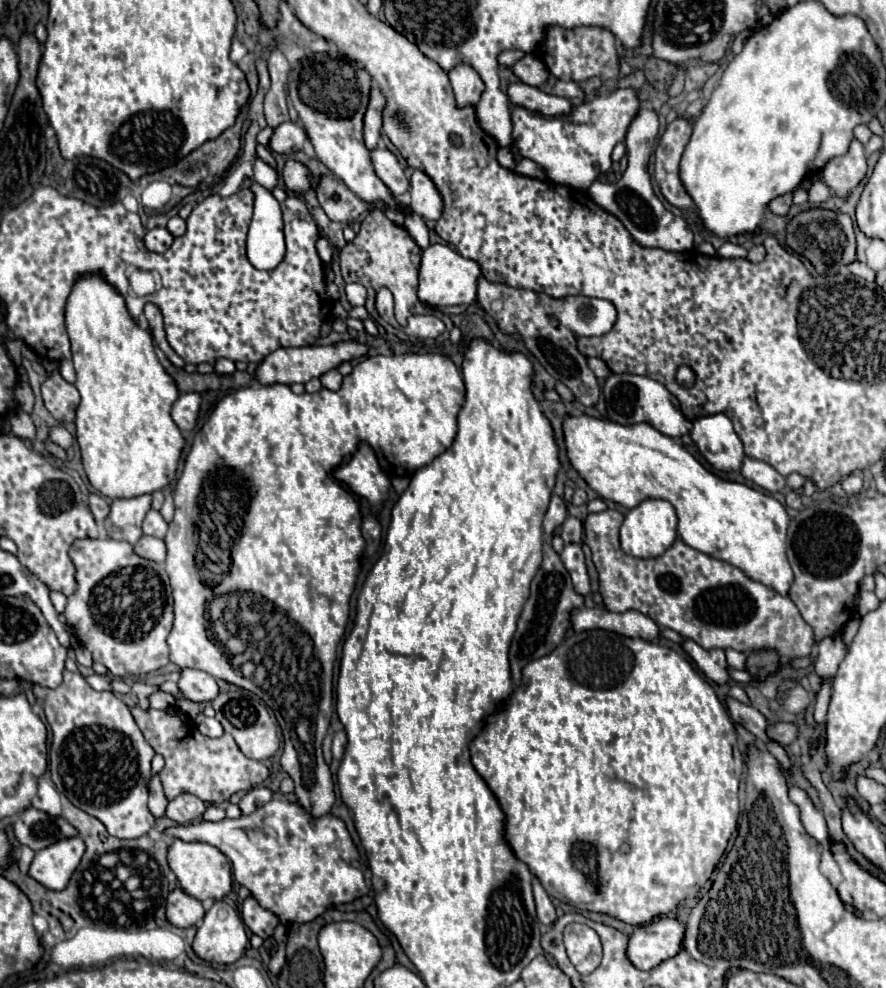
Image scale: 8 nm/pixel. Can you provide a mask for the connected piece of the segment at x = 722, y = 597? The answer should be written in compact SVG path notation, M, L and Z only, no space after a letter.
M604 510L600 514L588 514L584 524L586 544L592 550L592 560L600 578L600 594L604 598L604 606L610 612L626 612L626 610L638 610L646 616L650 616L658 626L672 628L684 638L690 638L698 642L704 650L712 648L732 648L738 652L756 652L756 650L776 650L780 658L804 658L812 652L816 646L816 638L812 628L804 624L804 618L800 616L800 610L796 604L792 604L792 598L786 594L778 594L774 588L768 588L750 576L746 576L740 568L720 562L710 554L704 554L700 550L690 548L684 544L682 538L678 538L662 556L658 558L634 558L622 552L618 530L624 520L624 516L616 510Z

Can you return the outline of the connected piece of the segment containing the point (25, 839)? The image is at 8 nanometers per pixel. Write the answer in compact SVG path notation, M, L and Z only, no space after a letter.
M36 808L24 810L16 820L12 822L14 836L22 846L30 846L34 852L62 840L76 836L76 828L68 824L64 818L48 816Z

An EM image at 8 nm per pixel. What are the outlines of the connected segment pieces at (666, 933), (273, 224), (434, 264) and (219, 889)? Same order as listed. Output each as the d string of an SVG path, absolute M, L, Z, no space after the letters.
M660 918L640 926L628 942L628 958L638 970L652 970L664 960L674 958L684 946L686 924L678 918Z
M252 184L254 192L254 218L248 232L248 260L258 270L276 268L286 254L284 224L278 200L272 192Z
M430 244L422 252L422 262L420 262L420 288L418 288L418 298L432 306L432 308L450 308L450 306L470 306L476 302L476 288L478 288L478 278L480 278L480 266L474 260L468 260L460 256L456 250L452 250L446 244Z
M174 840L174 844L168 850L168 864L174 870L182 890L198 900L206 900L206 898L220 900L232 888L232 872L228 858L216 846L210 846L206 842Z

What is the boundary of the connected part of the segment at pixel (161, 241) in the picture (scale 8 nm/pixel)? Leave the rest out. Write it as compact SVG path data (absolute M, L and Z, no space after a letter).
M152 228L144 236L146 248L156 254L164 254L172 246L172 240L174 240L174 236L168 232L168 228Z

